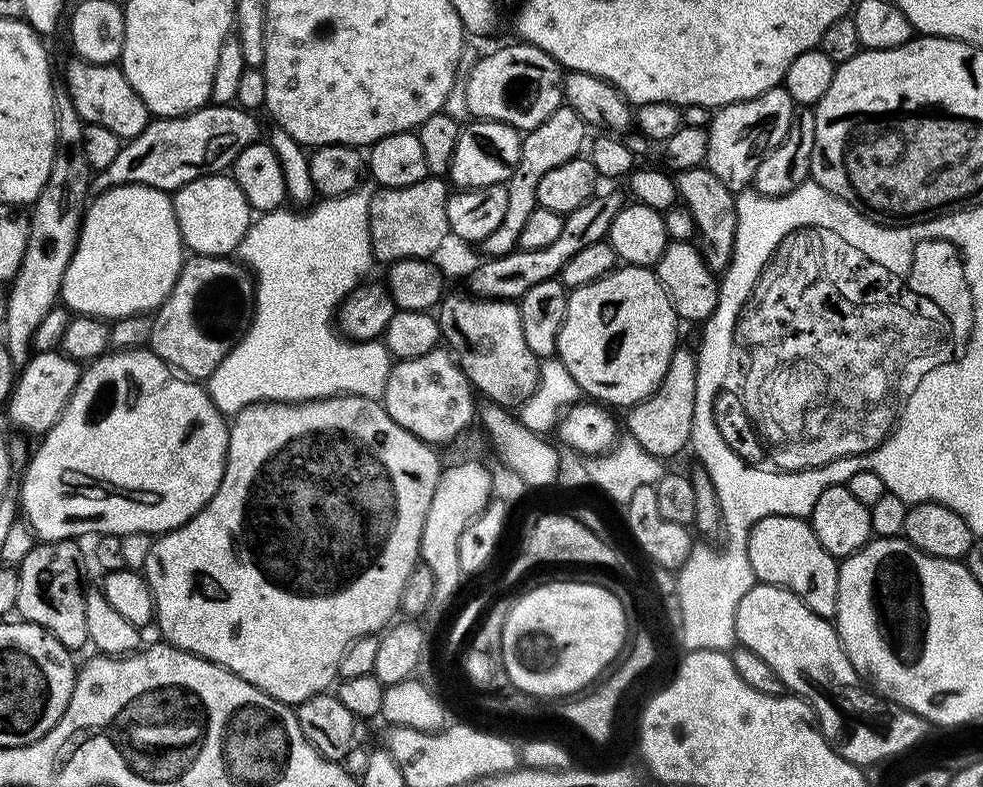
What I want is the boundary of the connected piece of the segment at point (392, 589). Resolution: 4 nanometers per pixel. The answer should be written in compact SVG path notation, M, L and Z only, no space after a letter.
M328 396L325 400L306 400L303 402L293 402L291 404L265 402L262 404L251 404L242 409L242 411L235 413L230 420L228 430L228 457L224 463L224 473L222 474L222 482L218 486L218 490L210 498L210 502L206 502L204 509L198 514L194 514L194 518L190 518L180 528L175 528L173 532L165 532L157 535L155 539L153 539L150 550L142 557L142 564L144 564L144 568L142 567L142 575L144 581L150 586L152 597L156 603L156 619L154 624L155 627L160 627L160 632L164 635L161 637L163 637L167 643L173 644L176 648L181 648L190 654L206 658L210 662L214 662L218 666L222 666L226 670L238 674L238 678L250 682L250 686L258 686L258 690L262 690L267 696L283 704L299 706L306 702L311 696L327 693L329 689L337 683L340 674L340 659L345 650L358 638L379 633L381 629L393 619L391 616L394 614L397 615L400 602L404 599L406 578L410 578L410 574L416 569L418 561L420 560L422 522L426 522L426 510L430 510L430 498L434 498L434 486L438 486L438 478L442 471L440 456L436 452L439 451L437 451L433 445L428 444L426 441L419 440L414 434L406 431L406 429L403 429L402 426L394 422L394 419L390 418L390 414L384 409L381 401L370 396Z

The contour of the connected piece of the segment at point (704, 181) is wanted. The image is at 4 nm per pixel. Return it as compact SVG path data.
M706 166L676 172L674 181L677 197L692 216L692 221L696 227L694 240L706 262L706 266L711 272L723 274L732 260L732 247L736 241L736 196L726 186L722 186L722 182L718 182L718 178L714 178L714 174Z

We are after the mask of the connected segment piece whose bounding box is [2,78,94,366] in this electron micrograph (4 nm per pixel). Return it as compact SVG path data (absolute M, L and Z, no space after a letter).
M53 79L52 93L56 119L54 162L50 162L50 178L46 178L42 194L38 194L27 213L26 250L20 269L7 289L8 305L4 308L2 343L10 350L10 358L14 358L18 366L27 363L33 351L34 330L38 330L42 318L46 318L46 314L50 314L50 310L57 307L60 300L62 278L66 274L66 266L70 266L70 258L80 237L80 226L90 200L94 175L90 162L86 162L86 149L82 146L84 119L80 117L78 110L74 110L74 102L70 102L70 94L63 79Z

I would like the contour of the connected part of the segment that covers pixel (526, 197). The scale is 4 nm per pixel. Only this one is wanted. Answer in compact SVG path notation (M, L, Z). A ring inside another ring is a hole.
M564 102L554 110L554 114L550 114L550 118L546 118L546 122L542 122L521 139L518 166L506 185L508 189L506 214L502 217L500 225L494 229L494 234L490 234L482 241L482 248L488 251L489 257L501 256L517 247L520 227L538 206L536 194L539 180L549 170L554 170L554 166L562 166L562 162L570 162L585 151L584 130L586 123L583 118L579 116L577 110Z

